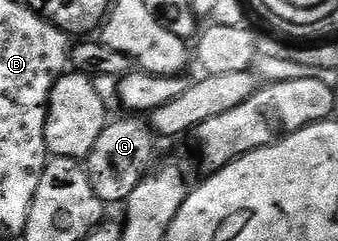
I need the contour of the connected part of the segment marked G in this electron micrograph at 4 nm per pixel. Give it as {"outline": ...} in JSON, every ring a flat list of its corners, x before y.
{"outline":[[123,115,120,121,108,120,107,126,97,138,97,143,93,143,93,151,89,151,89,155,85,158,87,174,93,183,93,191,97,191,97,195,104,203,108,206,115,205,118,201,119,204,126,203,129,195,133,195,133,190,137,188,137,183,141,183,141,179,152,172,151,160,155,157,155,141,157,142,156,134,142,116]]}

